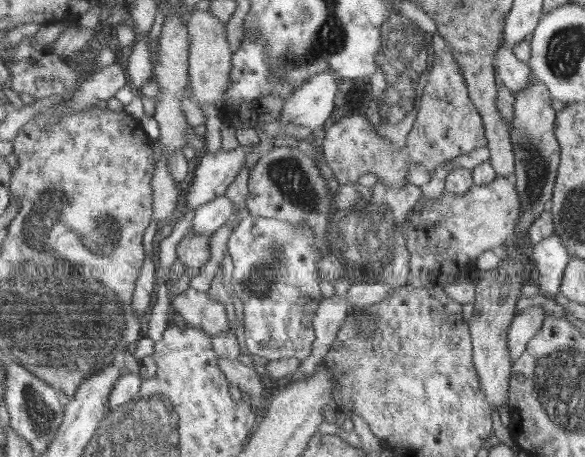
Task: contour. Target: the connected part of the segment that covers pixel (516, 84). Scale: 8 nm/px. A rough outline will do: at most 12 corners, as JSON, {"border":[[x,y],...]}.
{"border":[[500,47],[494,62],[498,87],[527,88],[530,68],[510,48]]}

